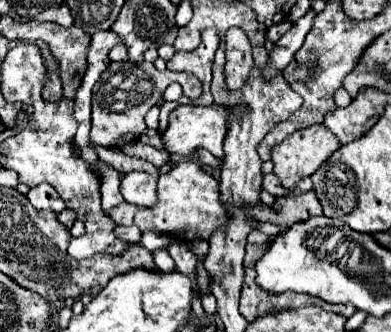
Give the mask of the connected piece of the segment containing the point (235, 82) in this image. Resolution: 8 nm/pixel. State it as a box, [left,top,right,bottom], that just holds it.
[225,28,255,89]

